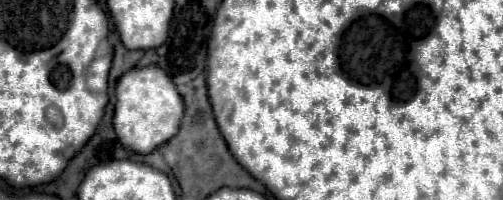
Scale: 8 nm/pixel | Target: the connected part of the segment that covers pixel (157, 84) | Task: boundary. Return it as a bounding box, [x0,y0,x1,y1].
[113,66,183,154]

